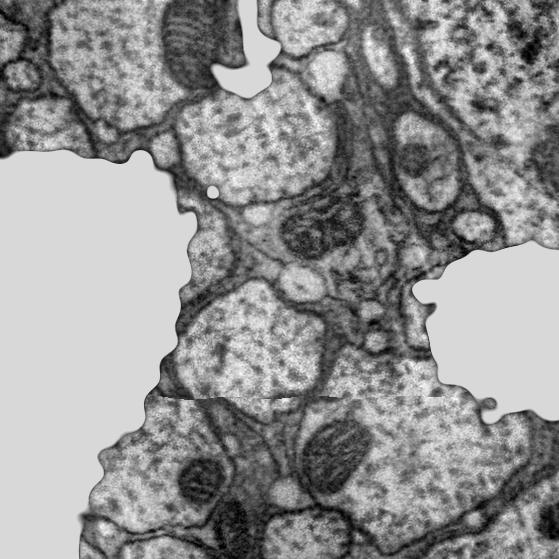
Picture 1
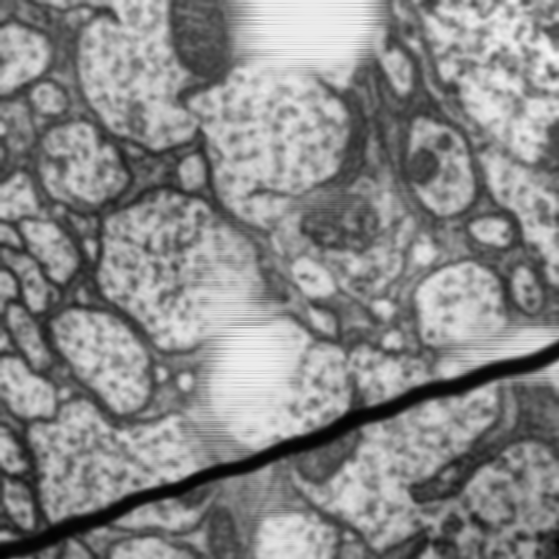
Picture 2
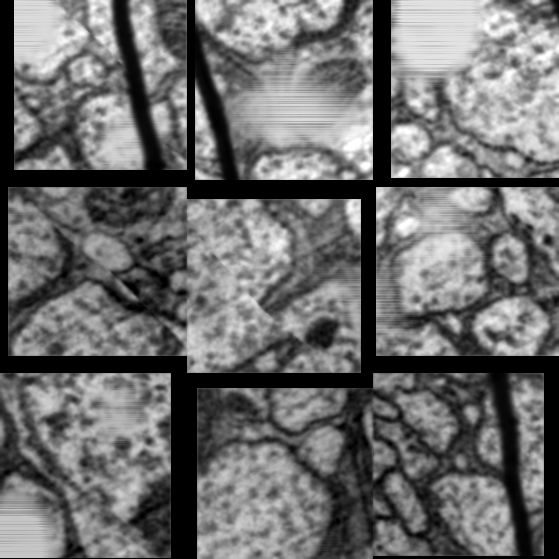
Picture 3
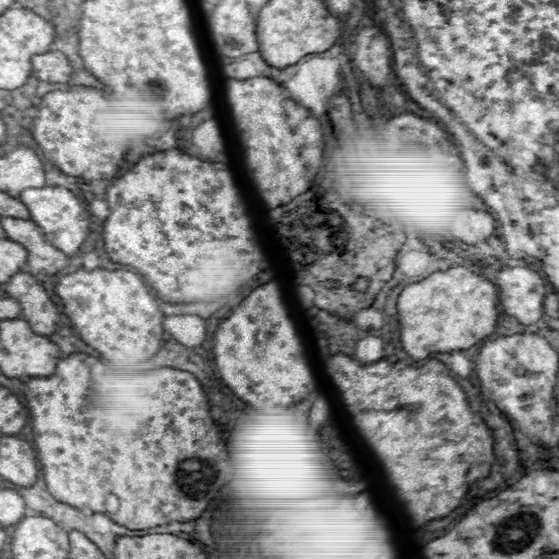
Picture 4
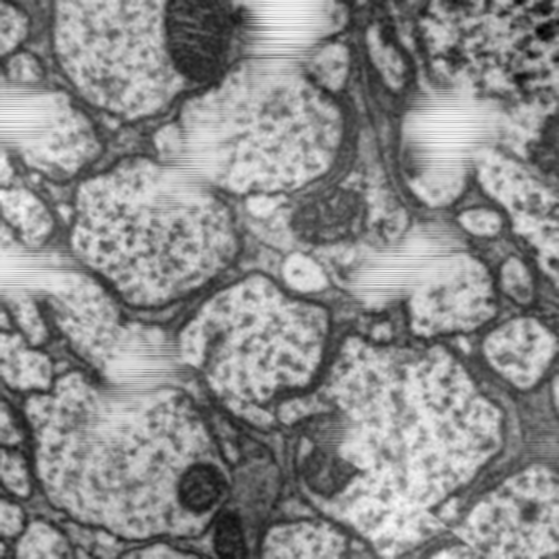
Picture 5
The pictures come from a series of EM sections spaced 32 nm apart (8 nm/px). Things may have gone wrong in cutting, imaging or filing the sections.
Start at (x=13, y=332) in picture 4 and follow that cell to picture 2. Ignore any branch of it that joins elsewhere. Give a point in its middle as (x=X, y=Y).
(x=29, y=396)

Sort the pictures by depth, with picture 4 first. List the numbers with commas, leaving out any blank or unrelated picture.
4, 1, 3, 5, 2

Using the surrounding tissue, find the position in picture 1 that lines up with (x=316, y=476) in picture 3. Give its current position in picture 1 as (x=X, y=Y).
(x=322, y=102)

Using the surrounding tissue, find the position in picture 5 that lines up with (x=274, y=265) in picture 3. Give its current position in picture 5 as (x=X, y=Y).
(x=484, y=444)

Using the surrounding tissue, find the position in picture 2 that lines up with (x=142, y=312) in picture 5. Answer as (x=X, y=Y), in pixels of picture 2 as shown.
(x=170, y=355)

